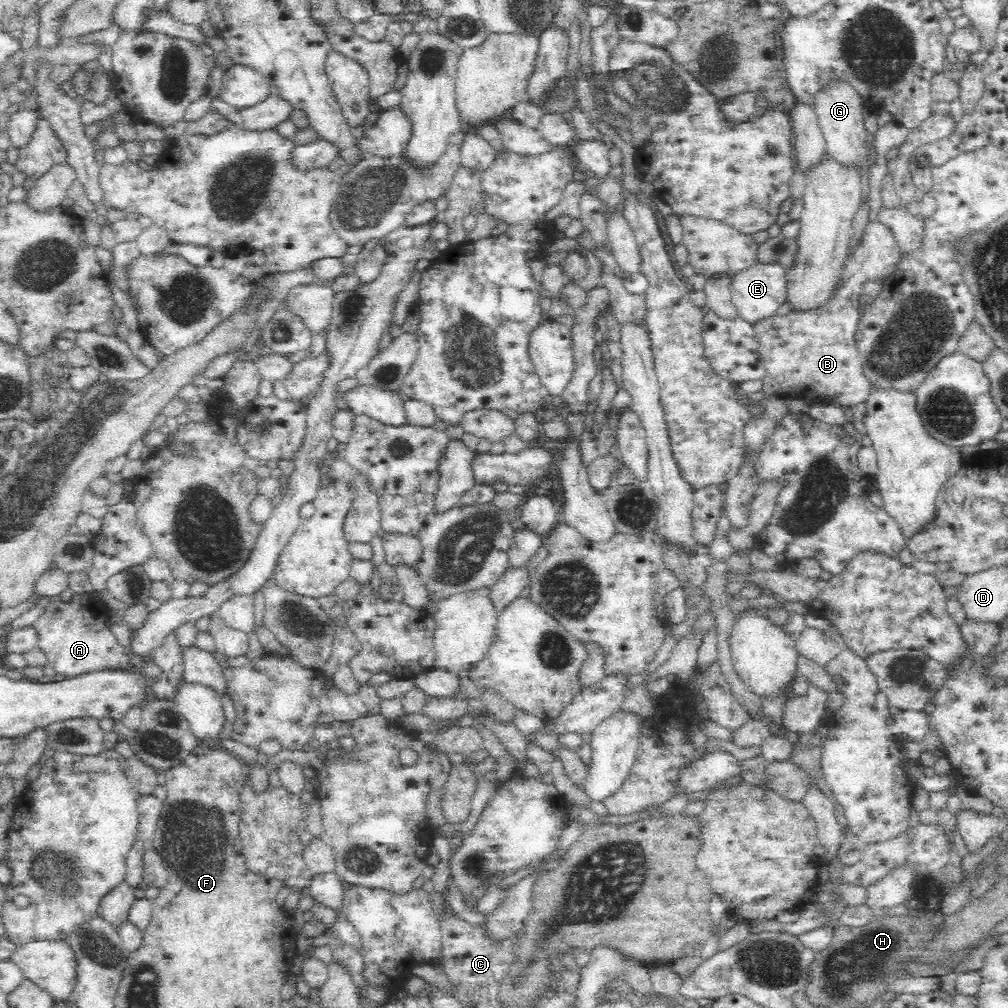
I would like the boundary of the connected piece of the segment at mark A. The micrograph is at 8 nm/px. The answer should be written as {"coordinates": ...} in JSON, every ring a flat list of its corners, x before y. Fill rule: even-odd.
{"coordinates":[[67,591,67,594,54,596,44,607,44,612,30,625,36,631,36,647,44,653,46,662,57,674,67,677,96,672,99,670,124,669,130,655,124,652,112,631,106,626,108,606,97,595],[56,606,63,608,59,617,50,613]]}

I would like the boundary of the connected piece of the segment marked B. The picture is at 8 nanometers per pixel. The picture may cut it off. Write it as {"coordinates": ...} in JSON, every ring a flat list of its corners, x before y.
{"coordinates":[[869,221,858,243,850,244,835,290,824,302,813,308,793,308,792,305,788,314,775,313,753,323,764,367,758,396,801,398,806,403,812,402,808,396,816,396,817,404,832,404,846,411,864,402,873,386,865,376,856,349,855,334,861,308,858,297,863,294,863,285,867,281,878,281,891,274,901,256,902,251,891,231,876,221]]}

